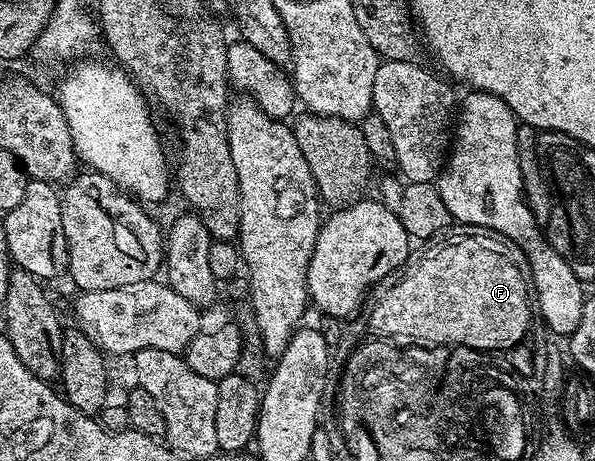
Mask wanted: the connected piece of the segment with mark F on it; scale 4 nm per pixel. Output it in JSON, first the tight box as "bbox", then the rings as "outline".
{"bbox":[366,232,534,352],"outline":[[[488,232],[464,233],[468,234],[456,234],[453,238],[444,236],[421,245],[424,246],[421,250],[413,249],[399,270],[387,274],[372,287],[370,304],[376,312],[366,318],[372,321],[375,335],[407,340],[417,346],[465,346],[483,352],[508,350],[527,336],[532,314],[534,318],[534,306],[530,301],[530,282],[525,271],[516,267],[515,260],[508,255],[509,247],[499,237]]]}

